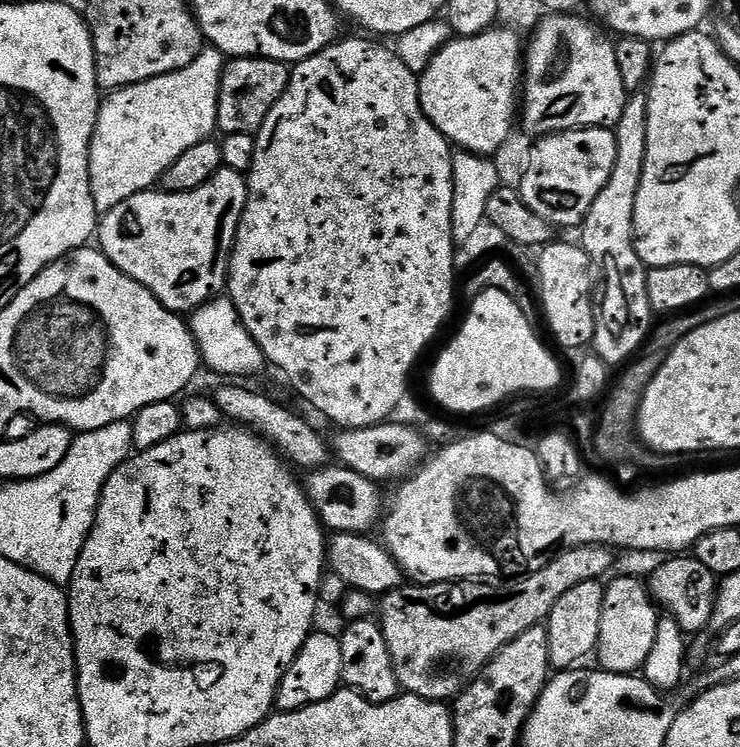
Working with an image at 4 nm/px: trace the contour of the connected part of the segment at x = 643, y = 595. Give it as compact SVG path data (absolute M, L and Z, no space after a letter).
M612 576L609 581L604 584L602 622L598 626L594 656L600 659L599 667L605 672L617 672L623 676L636 674L649 657L662 616L641 579Z

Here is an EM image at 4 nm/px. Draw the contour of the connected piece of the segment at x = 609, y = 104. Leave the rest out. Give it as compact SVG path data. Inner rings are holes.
M548 14L536 25L531 33L532 41L528 44L528 57L522 60L522 92L524 88L524 109L519 109L518 120L524 123L526 131L532 138L551 136L553 132L568 132L571 128L595 128L597 126L614 126L618 118L622 118L622 110L628 105L629 93L622 86L622 73L618 70L618 61L614 58L615 43L610 39L595 23L587 24L584 20L579 20L576 14Z

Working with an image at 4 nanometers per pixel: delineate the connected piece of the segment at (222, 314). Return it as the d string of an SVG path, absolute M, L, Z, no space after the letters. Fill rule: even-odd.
M227 295L215 296L191 313L190 327L203 367L224 376L220 378L244 378L240 376L252 376L266 368L258 342L254 342L254 338L246 330L234 302Z

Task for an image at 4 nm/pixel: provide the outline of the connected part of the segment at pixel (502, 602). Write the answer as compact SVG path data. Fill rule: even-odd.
M584 544L581 548L566 548L557 552L556 555L549 560L548 564L542 566L537 572L527 572L525 576L508 578L503 582L473 582L470 580L461 580L459 582L449 582L446 584L429 584L424 582L419 586L408 586L412 588L401 586L395 588L392 592L383 593L382 599L378 604L378 623L382 634L386 638L386 646L390 650L390 658L394 662L394 670L396 671L396 677L398 678L401 689L403 689L405 693L413 696L421 696L424 700L451 701L476 679L476 675L479 674L507 644L514 642L514 638L518 638L518 634L543 625L545 621L547 621L550 610L554 610L554 602L558 602L558 598L562 598L562 594L566 594L566 590L578 586L578 582L590 582L591 580L597 580L603 577L603 572L607 573L609 569L611 569L613 559L613 553L609 551L607 547L598 544Z

